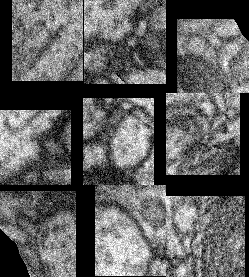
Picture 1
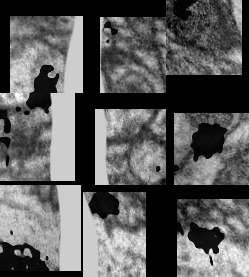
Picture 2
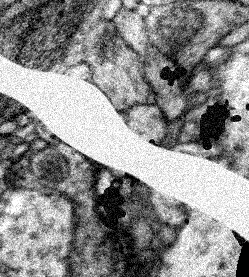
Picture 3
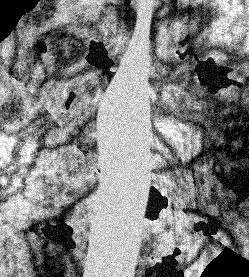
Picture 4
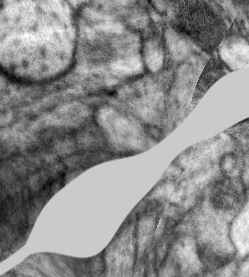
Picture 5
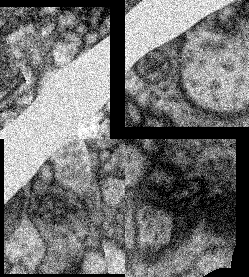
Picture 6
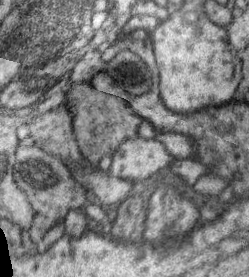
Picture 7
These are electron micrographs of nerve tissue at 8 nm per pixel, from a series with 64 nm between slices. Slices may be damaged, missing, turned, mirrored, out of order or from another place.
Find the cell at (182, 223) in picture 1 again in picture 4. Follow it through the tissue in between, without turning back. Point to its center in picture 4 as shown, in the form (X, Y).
(28, 154)

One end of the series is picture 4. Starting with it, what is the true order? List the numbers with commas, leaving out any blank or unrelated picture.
4, 5, 6, 7, 3, 2, 1

